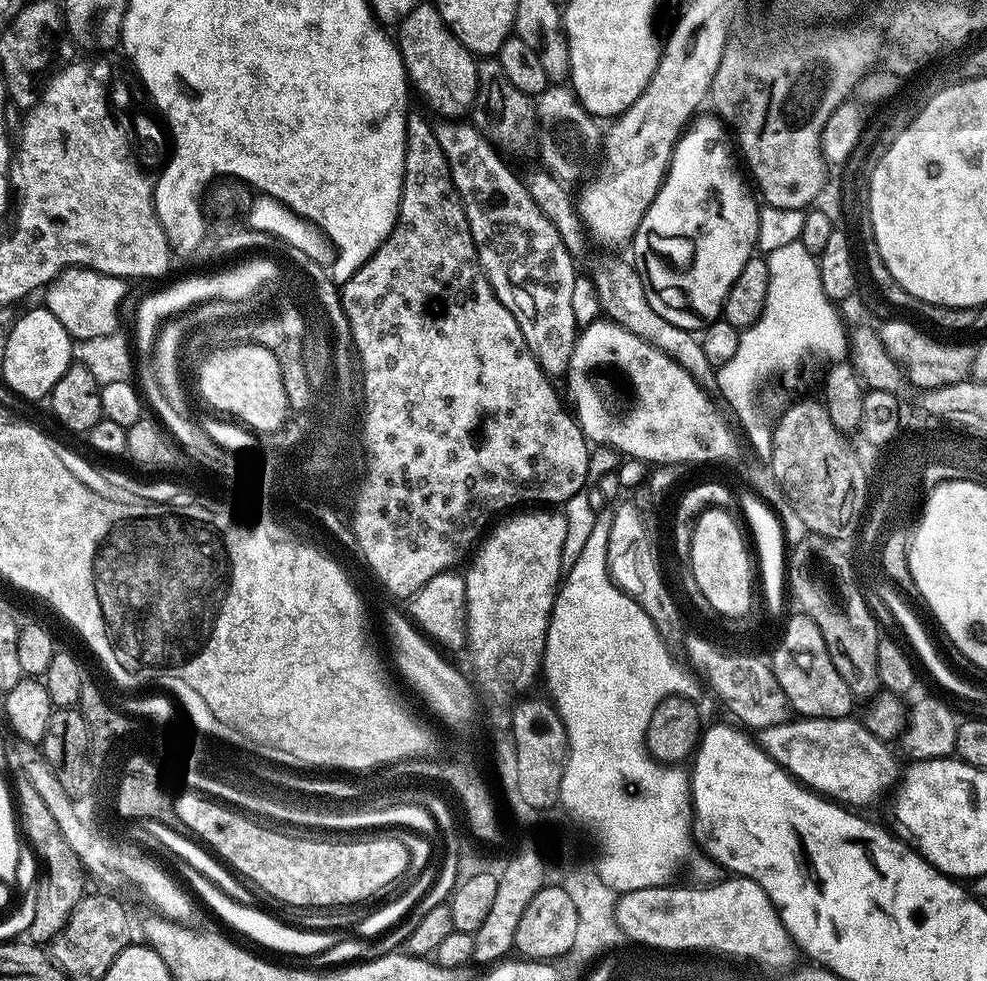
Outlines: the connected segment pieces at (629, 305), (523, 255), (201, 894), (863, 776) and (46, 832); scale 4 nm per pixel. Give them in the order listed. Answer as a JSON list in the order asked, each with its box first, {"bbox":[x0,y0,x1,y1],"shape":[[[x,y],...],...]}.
[{"bbox":[588,256,716,390],"shape":[[[596,256],[588,264],[588,276],[592,279],[592,288],[596,291],[596,300],[607,319],[618,326],[638,334],[640,338],[655,345],[667,356],[673,356],[695,380],[706,390],[716,387],[716,369],[706,362],[706,353],[702,351],[700,336],[695,331],[674,326],[674,322],[666,322],[662,314],[654,311],[646,298],[646,290],[642,286],[642,278],[636,272],[635,263],[631,259],[623,260],[620,256]]]},{"bbox":[434,118,578,378],"shape":[[[444,118],[435,125],[434,131],[438,138],[438,146],[442,146],[442,154],[446,154],[448,159],[448,165],[450,166],[450,174],[452,175],[452,181],[456,187],[456,192],[460,195],[460,205],[464,207],[464,213],[466,214],[466,222],[470,226],[470,234],[474,238],[474,246],[476,247],[476,253],[480,259],[480,265],[482,270],[486,274],[486,278],[490,282],[490,286],[494,290],[494,294],[498,298],[498,302],[502,302],[502,306],[506,306],[506,310],[510,310],[510,314],[514,314],[514,318],[518,322],[518,326],[522,330],[522,334],[526,338],[526,346],[534,354],[534,358],[540,363],[542,371],[547,372],[549,377],[557,378],[556,376],[563,377],[568,371],[568,362],[570,360],[570,354],[574,350],[576,345],[576,338],[578,335],[578,327],[576,328],[576,264],[577,261],[566,250],[566,246],[562,242],[562,238],[558,234],[558,230],[554,230],[554,226],[546,214],[542,214],[542,210],[538,210],[538,206],[534,202],[534,198],[530,198],[527,185],[523,179],[520,180],[514,173],[508,169],[508,164],[503,160],[501,153],[497,151],[494,144],[475,123],[465,121],[460,118]]]},{"bbox":[170,856,337,956],"shape":[[[172,856],[170,862],[172,868],[196,891],[196,896],[221,920],[224,924],[229,924],[236,932],[241,932],[248,940],[253,940],[256,944],[261,944],[264,948],[269,948],[272,952],[285,952],[288,956],[316,956],[323,948],[332,948],[336,944],[337,933],[335,931],[309,931],[301,930],[283,919],[275,920],[271,911],[265,910],[260,906],[244,905],[242,902],[235,901],[234,898],[227,896],[218,885],[206,878],[206,874],[198,874],[186,858]]]},{"bbox":[758,716,900,810],"shape":[[[852,716],[842,719],[792,718],[759,731],[758,743],[768,756],[805,787],[845,807],[860,810],[862,806],[876,803],[900,778],[891,747],[866,730],[863,721]]]},{"bbox":[14,774,86,946],"shape":[[[23,774],[17,775],[16,784],[14,782],[14,805],[19,831],[24,834],[29,832],[32,836],[38,835],[40,832],[40,837],[37,838],[36,844],[34,843],[34,850],[36,859],[43,865],[43,868],[34,888],[37,902],[34,905],[34,920],[28,928],[27,935],[30,937],[31,943],[44,946],[60,933],[62,926],[66,926],[74,906],[86,895],[86,888],[84,888],[86,873],[81,868],[79,861],[73,860],[73,857],[68,854],[64,855],[62,860],[64,866],[59,872],[54,872],[52,865],[46,865],[50,860],[47,852],[67,853],[68,843],[66,838],[60,836],[58,822],[54,822],[54,817],[51,816],[50,809],[46,807],[46,802],[42,802],[38,790],[34,790],[34,786],[30,786],[30,778],[26,778]]]}]

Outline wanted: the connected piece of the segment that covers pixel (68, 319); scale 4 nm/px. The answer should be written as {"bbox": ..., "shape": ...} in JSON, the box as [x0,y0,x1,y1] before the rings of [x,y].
{"bbox":[43,268,128,341],"shape":[[[66,268],[47,285],[43,303],[50,314],[54,314],[54,318],[66,326],[73,341],[114,335],[121,327],[120,307],[124,304],[128,284],[125,277],[96,272],[92,268]]]}

